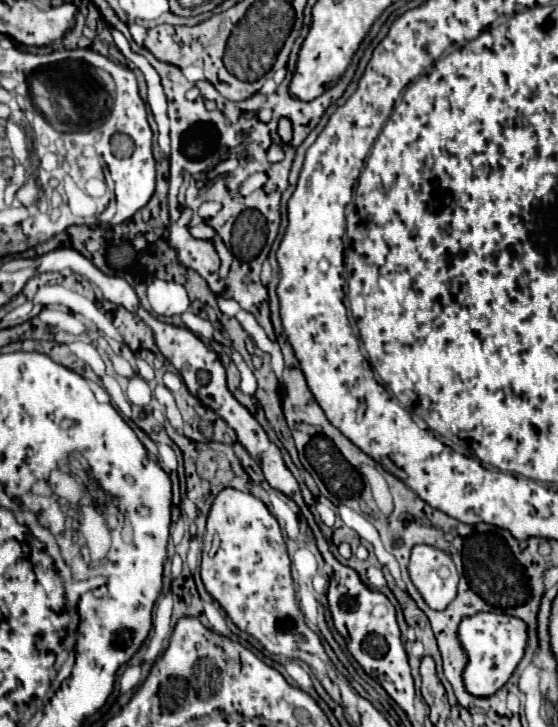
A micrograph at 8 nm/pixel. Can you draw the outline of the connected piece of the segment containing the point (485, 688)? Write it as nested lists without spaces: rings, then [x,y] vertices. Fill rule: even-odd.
[[[481,612],[461,622],[459,640],[469,656],[469,662],[463,672],[463,682],[467,686],[467,692],[473,696],[487,698],[495,694],[509,680],[515,666],[521,662],[527,648],[527,624],[515,616]]]

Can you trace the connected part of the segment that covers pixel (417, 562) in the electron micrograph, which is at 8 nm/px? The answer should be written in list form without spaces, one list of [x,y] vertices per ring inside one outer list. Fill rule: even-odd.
[[[419,544],[411,552],[409,576],[423,600],[433,610],[443,610],[455,598],[460,580],[451,556],[443,550]]]

